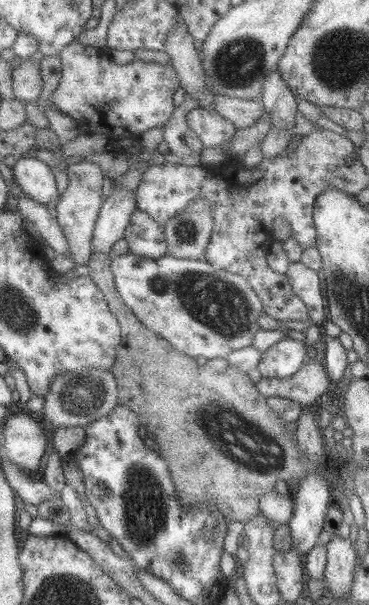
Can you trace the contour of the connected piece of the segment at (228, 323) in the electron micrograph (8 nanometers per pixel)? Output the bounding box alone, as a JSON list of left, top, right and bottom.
[112,254,265,360]

